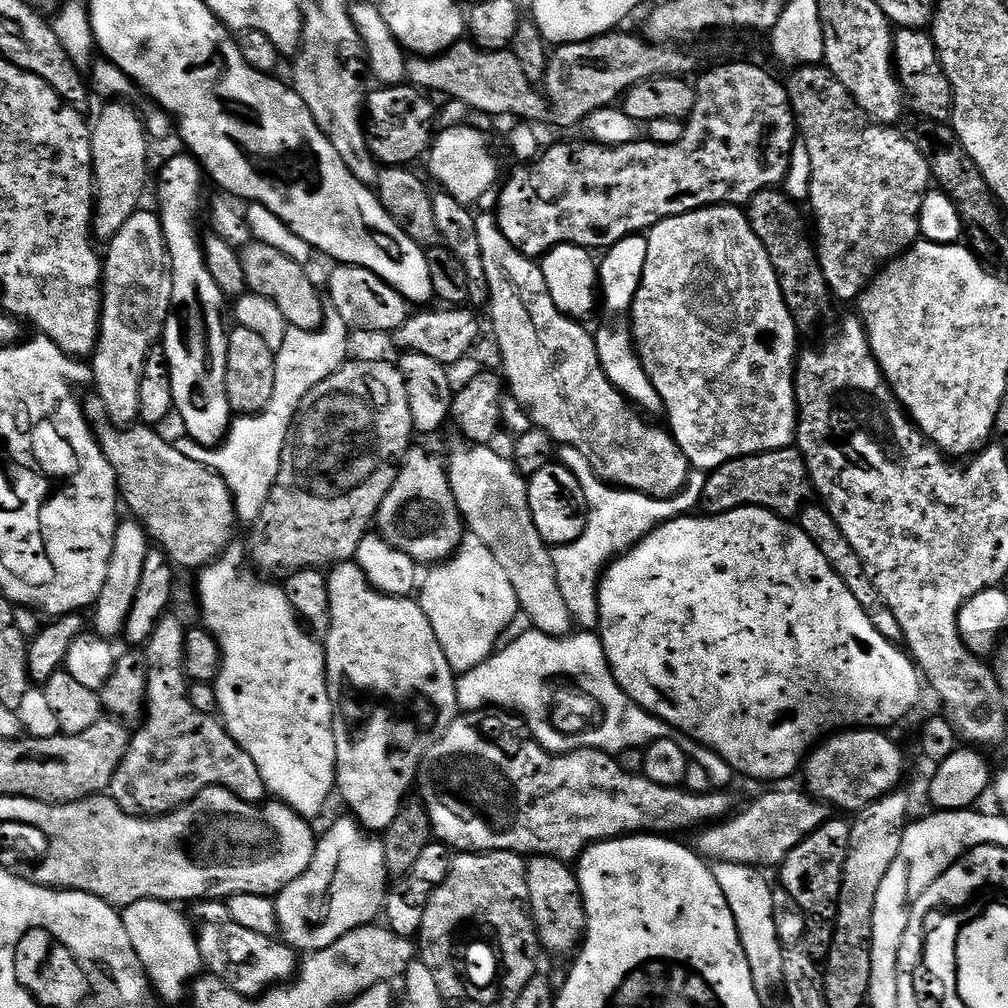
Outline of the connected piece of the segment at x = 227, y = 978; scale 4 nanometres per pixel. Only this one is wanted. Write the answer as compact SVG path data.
M220 900L196 902L191 908L191 919L198 925L196 941L200 963L211 975L226 982L230 990L255 998L295 977L298 971L295 948L271 936L254 934L254 930L246 930L246 926L238 926L238 922L230 918L227 903Z

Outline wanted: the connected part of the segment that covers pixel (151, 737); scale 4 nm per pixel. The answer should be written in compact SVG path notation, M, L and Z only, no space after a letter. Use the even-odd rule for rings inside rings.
M164 614L154 626L154 632L150 634L147 644L142 648L148 667L146 678L148 721L137 732L135 729L131 733L128 749L114 774L110 789L112 800L118 802L118 806L122 806L122 810L131 816L165 816L167 812L181 808L186 802L193 800L203 788L225 788L251 804L261 803L266 796L262 774L258 774L254 758L250 758L250 754L246 754L246 750L242 750L242 746L234 742L228 729L215 715L202 714L202 710L194 710L190 703L188 697L190 681L184 673L185 631L186 624L178 617Z

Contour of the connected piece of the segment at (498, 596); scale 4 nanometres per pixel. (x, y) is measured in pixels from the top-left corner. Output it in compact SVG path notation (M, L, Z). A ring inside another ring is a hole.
M465 535L455 552L429 572L432 573L425 580L423 577L419 585L418 603L426 618L430 618L434 634L438 634L446 662L450 662L453 672L463 674L497 651L500 635L518 616L520 603L506 570L477 536Z

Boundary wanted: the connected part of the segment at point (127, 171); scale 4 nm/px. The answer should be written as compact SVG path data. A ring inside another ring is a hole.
M108 102L96 124L91 125L92 182L94 185L94 215L92 231L100 242L113 240L126 222L141 207L144 183L148 180L148 146L150 139L144 120L128 102Z

